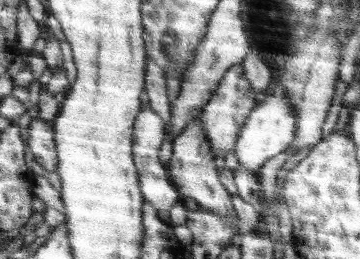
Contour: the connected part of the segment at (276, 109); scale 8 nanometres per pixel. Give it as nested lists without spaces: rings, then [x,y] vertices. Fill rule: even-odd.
[[[281,95],[267,97],[264,102],[256,106],[248,114],[244,128],[237,137],[234,154],[243,168],[249,168],[255,172],[262,168],[271,158],[285,152],[293,142],[297,134],[297,114]]]

